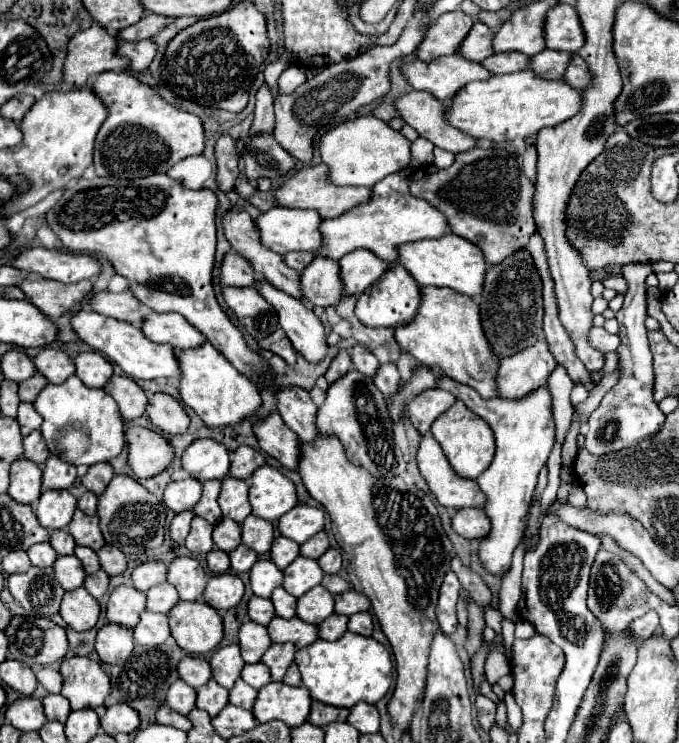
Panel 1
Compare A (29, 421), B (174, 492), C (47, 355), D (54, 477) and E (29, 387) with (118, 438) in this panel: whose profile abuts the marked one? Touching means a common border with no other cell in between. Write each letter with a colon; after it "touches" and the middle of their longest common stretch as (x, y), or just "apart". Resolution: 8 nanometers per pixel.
A: touches (38, 414)
B: apart
C: touches (61, 382)
D: touches (63, 460)
E: touches (39, 392)

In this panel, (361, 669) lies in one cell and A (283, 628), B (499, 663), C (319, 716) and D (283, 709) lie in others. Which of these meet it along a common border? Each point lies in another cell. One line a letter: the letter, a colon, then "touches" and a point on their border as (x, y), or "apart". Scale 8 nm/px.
A: touches (309, 644)
B: apart
C: touches (331, 704)
D: touches (308, 690)

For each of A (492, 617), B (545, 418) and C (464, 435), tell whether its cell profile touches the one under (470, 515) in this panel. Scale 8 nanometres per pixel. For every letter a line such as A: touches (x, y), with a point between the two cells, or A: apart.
A: apart
B: touches (487, 521)
C: apart

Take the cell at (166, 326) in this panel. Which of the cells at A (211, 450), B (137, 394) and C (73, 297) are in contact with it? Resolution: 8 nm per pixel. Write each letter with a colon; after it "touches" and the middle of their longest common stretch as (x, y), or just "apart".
A: apart
B: apart
C: apart

